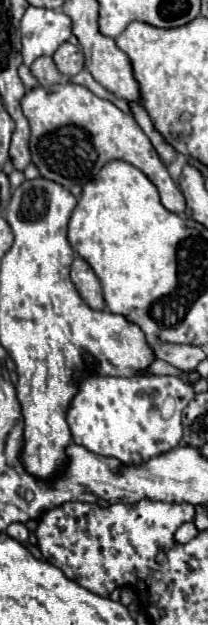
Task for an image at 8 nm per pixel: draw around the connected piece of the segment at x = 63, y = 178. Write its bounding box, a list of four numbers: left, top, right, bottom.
[20,83,186,213]

